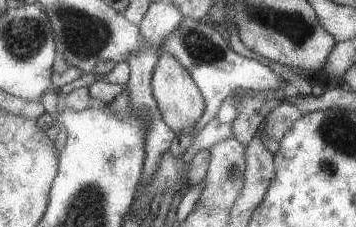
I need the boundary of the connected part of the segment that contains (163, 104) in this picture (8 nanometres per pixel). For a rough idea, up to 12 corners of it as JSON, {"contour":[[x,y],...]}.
{"contour":[[158,55],[151,92],[176,139],[205,109],[190,74]]}

